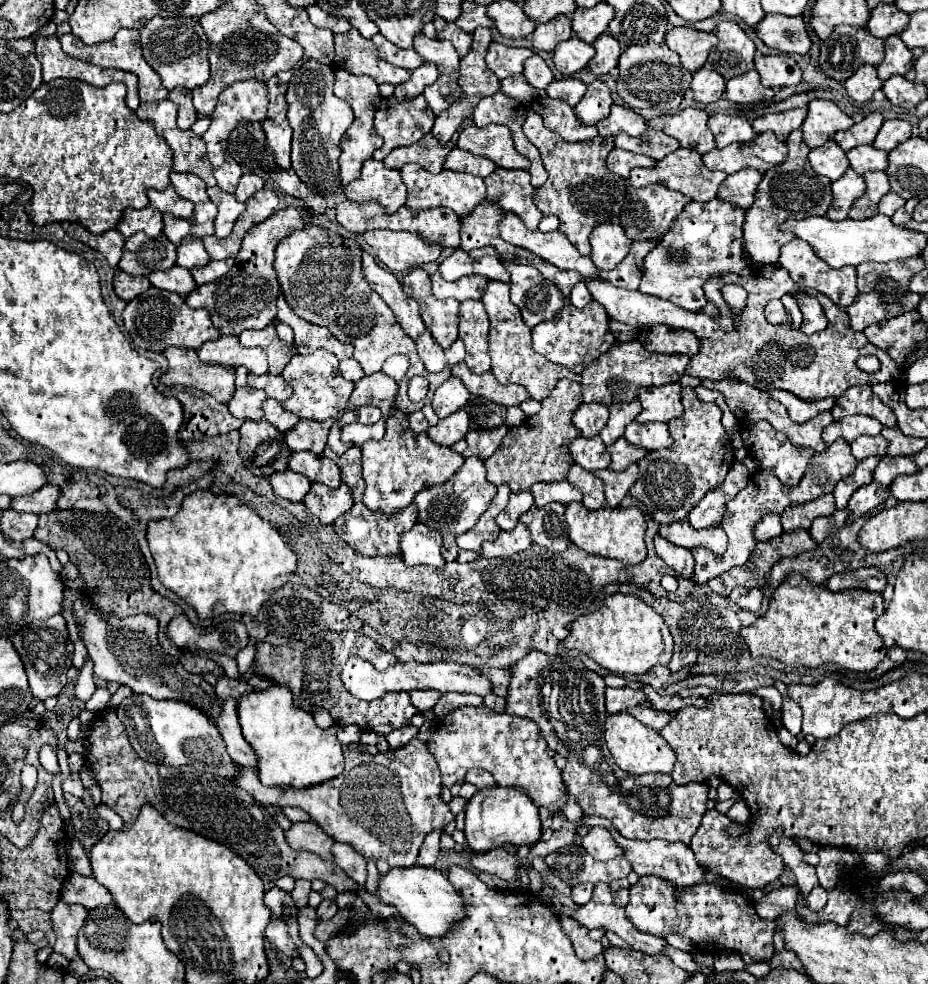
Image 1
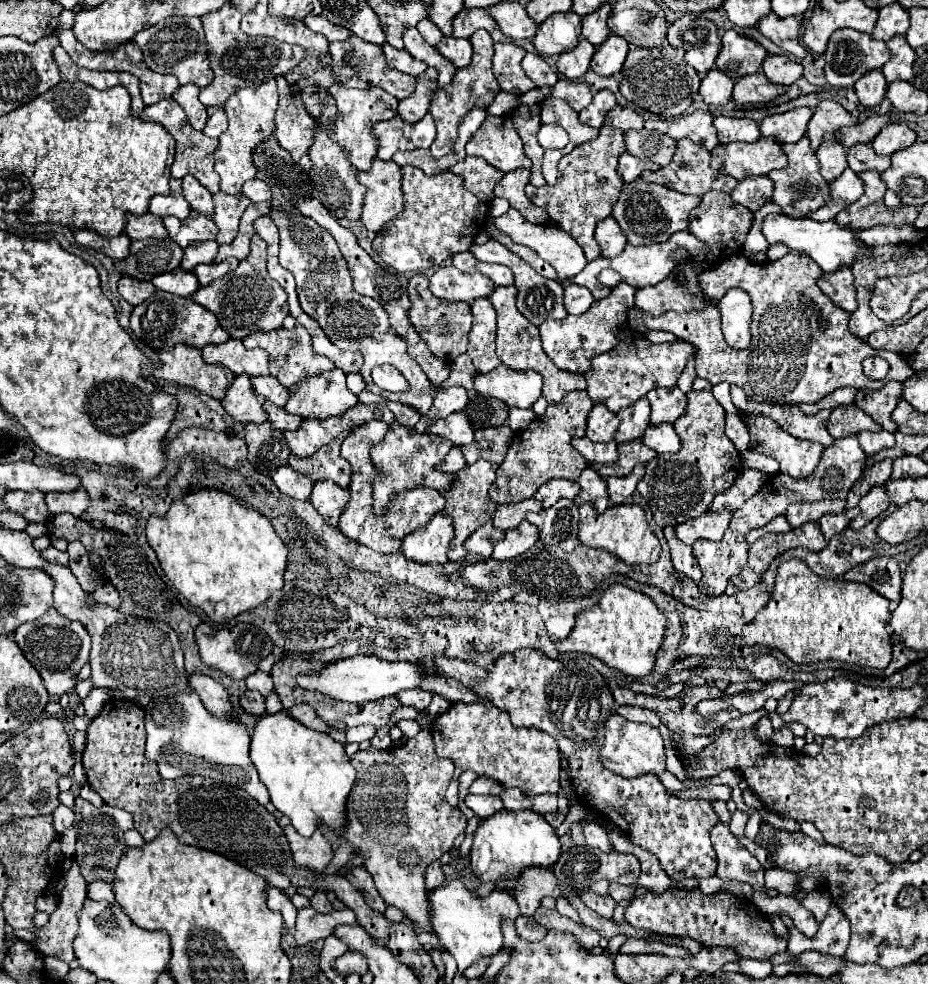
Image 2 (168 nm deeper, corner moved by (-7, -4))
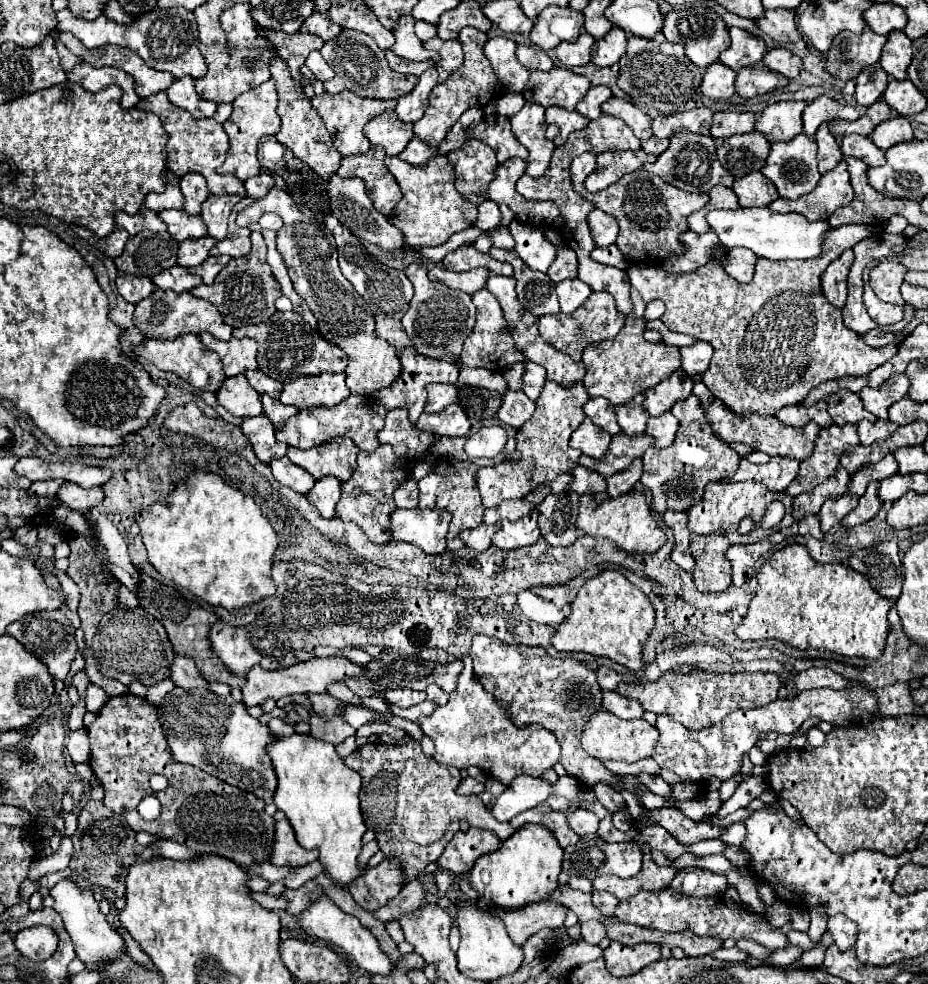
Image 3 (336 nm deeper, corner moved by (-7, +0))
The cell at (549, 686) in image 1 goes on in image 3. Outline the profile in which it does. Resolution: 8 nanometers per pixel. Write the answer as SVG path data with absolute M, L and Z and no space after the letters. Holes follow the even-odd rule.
M475 635L471 645L471 659L473 659L473 673L479 677L483 687L489 693L495 693L495 697L505 699L511 705L513 721L517 725L543 725L545 729L551 729L561 743L561 757L559 763L565 767L565 771L579 779L581 785L587 789L593 789L595 783L605 781L615 791L627 789L635 795L641 807L641 815L637 817L637 823L643 825L657 825L651 821L645 813L649 809L643 805L641 795L647 791L645 785L635 775L627 775L619 779L613 771L609 771L599 759L587 755L579 743L581 731L585 721L597 711L601 711L601 687L597 683L595 671L591 671L583 661L577 659L553 659L547 655L543 647L525 647L525 645L505 645L497 639Z

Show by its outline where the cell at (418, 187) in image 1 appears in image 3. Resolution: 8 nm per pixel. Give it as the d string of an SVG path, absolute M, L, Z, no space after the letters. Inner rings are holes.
M385 157L385 165L397 179L403 193L403 199L395 205L389 221L403 233L407 251L443 245L451 239L451 235L475 225L477 205L467 201L455 189L455 171L447 157L433 157L425 167L405 163L399 157Z

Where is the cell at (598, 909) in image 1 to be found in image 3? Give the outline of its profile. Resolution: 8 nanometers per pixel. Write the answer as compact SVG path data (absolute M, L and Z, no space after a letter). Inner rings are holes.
M569 877L569 879L565 879L573 889L579 889L579 891L583 891L583 893L591 893L593 891L593 883L589 881L589 879L585 879L585 877Z

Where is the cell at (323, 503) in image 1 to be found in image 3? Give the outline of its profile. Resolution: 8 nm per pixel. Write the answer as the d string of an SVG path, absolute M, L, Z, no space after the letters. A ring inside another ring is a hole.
M323 477L315 483L315 487L307 493L307 499L311 505L315 505L319 509L319 513L325 519L335 517L335 505L341 497L341 481L337 481L335 477Z

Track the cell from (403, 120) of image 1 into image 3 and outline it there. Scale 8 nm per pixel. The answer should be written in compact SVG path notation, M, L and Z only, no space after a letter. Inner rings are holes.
M387 111L365 125L365 137L371 145L381 145L387 155L397 155L407 147L415 133L411 123L403 123L395 111Z

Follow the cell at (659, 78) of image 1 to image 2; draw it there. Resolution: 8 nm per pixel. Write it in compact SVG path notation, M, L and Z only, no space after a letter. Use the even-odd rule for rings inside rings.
M663 45L657 49L633 47L621 69L623 81L619 83L619 91L629 103L647 109L663 119L683 115L687 107L693 103L693 97L697 95L701 83L697 71L685 63L683 53L683 49L675 49L671 45Z

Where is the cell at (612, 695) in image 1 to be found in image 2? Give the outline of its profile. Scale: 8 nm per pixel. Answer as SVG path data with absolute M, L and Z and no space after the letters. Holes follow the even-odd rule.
M687 685L681 693L679 693L679 699L665 699L665 697L659 697L659 695L637 695L633 693L631 689L625 689L625 687L617 687L613 691L615 695L615 701L619 705L637 705L637 707L647 707L647 709L653 709L659 717L661 717L661 723L665 725L670 731L685 731L685 733L693 733L693 735L711 735L717 727L725 725L727 721L731 719L737 719L741 717L741 713L737 709L725 709L723 713L717 713L715 719L705 719L697 713L695 705L703 699L715 699L715 697L723 697L725 691L713 687L713 685L703 685L703 687L695 687L695 685Z

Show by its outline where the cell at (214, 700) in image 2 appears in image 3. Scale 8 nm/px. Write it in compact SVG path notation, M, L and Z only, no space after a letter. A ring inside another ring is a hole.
M175 655L175 661L171 665L171 681L177 687L183 687L187 691L209 689L209 681L205 681L205 677L199 673L199 669L195 667L195 661L183 655Z

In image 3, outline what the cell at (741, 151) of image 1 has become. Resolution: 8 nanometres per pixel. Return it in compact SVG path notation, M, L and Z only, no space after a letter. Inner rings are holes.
M751 131L747 135L735 135L729 139L715 139L717 145L717 159L719 163L735 177L743 177L751 171L761 171L771 143L765 135Z

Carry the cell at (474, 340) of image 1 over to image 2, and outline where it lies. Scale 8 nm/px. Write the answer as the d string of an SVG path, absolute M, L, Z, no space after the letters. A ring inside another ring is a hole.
M475 299L471 303L473 311L473 329L469 333L467 355L471 357L477 373L489 373L499 367L501 361L495 355L495 309L489 299Z

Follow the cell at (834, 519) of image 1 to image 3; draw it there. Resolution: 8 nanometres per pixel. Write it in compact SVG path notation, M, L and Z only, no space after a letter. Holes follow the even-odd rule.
M845 493L841 497L841 501L825 501L823 509L819 511L819 519L821 519L821 531L829 533L829 529L833 529L835 525L841 523L841 519L853 511L857 507L857 499L851 497L849 493Z

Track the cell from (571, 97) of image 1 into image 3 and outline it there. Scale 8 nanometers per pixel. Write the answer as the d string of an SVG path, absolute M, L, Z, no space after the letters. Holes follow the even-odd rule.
M551 69L551 73L531 73L523 97L527 103L539 103L545 107L557 105L567 111L575 111L577 103L587 95L591 83L587 77L569 69Z

